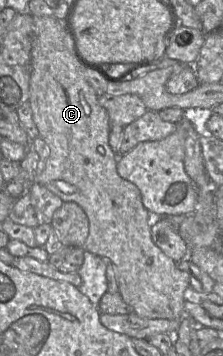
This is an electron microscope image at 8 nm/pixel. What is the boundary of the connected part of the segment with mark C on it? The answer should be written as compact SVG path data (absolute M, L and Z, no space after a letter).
M33 16L33 22L29 102L39 136L49 148L44 169L35 176L35 182L57 195L63 202L75 202L84 210L89 220L89 234L82 248L112 261L119 293L139 317L181 320L185 315L184 291L190 285L189 276L153 242L153 215L143 206L139 189L119 176L116 169L117 155L109 146L110 121L107 111L99 104L98 96L83 77L83 68L72 54L70 38L61 20Z

